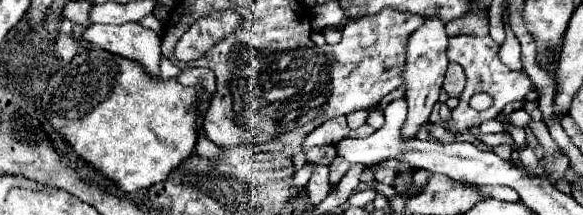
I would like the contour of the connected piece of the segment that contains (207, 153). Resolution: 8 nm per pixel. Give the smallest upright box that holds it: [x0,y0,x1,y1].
[195,125,221,161]

